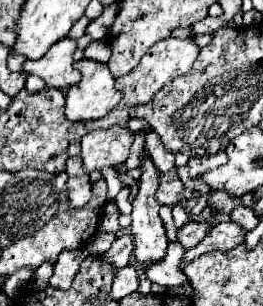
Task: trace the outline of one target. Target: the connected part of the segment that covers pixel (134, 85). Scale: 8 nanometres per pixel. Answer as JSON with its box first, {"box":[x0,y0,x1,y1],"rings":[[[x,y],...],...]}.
{"box":[91,33,201,129],"rings":[[[195,33],[189,37],[189,39],[175,39],[175,37],[167,37],[165,41],[161,43],[155,43],[149,53],[141,59],[141,63],[129,73],[129,75],[123,75],[117,79],[115,87],[119,91],[123,91],[123,99],[119,101],[119,105],[109,113],[109,117],[101,119],[101,121],[91,121],[91,129],[97,129],[97,127],[109,127],[109,125],[121,125],[125,127],[127,121],[129,121],[129,107],[131,105],[137,105],[137,103],[147,103],[151,97],[155,97],[155,93],[159,93],[159,89],[167,83],[171,83],[173,79],[185,75],[193,61],[197,59],[201,47],[195,43]]]}

